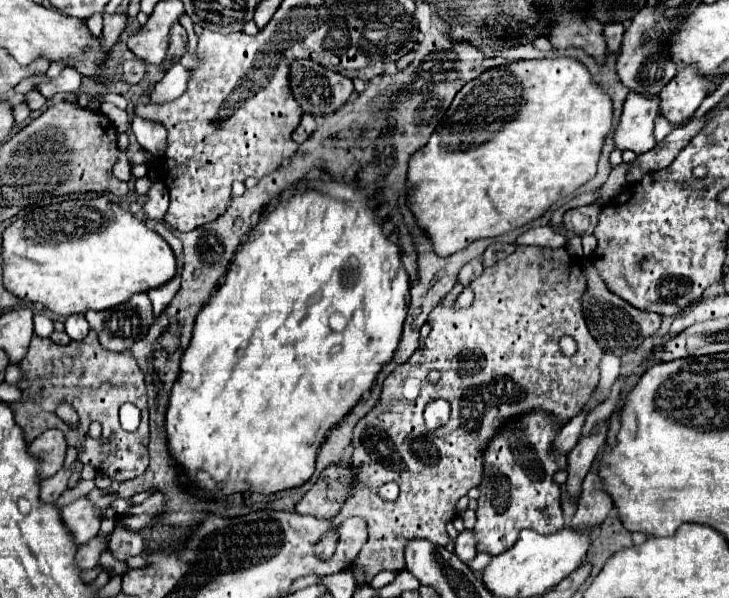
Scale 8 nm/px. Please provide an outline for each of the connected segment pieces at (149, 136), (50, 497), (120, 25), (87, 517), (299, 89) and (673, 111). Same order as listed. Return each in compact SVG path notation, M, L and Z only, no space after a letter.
M135 116L135 120L131 122L131 129L137 136L141 148L151 152L153 158L163 158L165 140L167 140L167 130L163 128L163 124Z
M59 470L55 476L47 478L47 480L41 480L39 482L39 498L41 502L45 504L53 504L61 492L67 488L67 482L69 482L69 476L71 476L71 470Z
M109 14L109 16L105 16L105 20L103 20L103 40L105 40L107 48L117 42L123 28L125 28L125 14Z
M79 498L61 510L61 522L73 534L75 544L85 544L97 536L101 516L97 516L97 508L87 498Z
M297 60L291 64L291 90L303 112L311 116L337 112L355 92L349 78L325 70L313 60Z
M683 66L677 76L659 92L659 112L673 124L681 126L693 116L701 100L707 96L709 80L695 72L693 66Z

